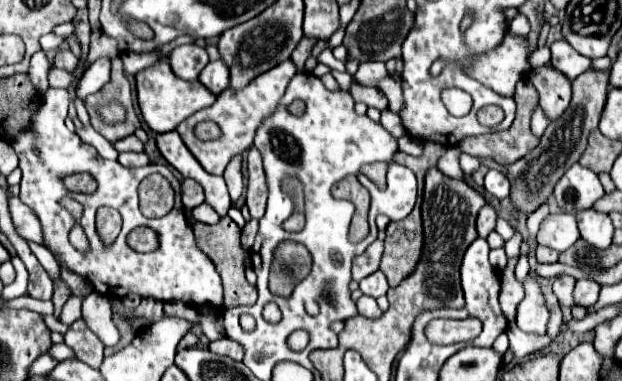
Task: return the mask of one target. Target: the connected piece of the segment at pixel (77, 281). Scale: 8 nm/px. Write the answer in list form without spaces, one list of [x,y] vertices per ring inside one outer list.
[[[53,252],[53,256],[55,256],[55,260],[57,260],[59,268],[61,268],[61,278],[67,282],[67,286],[71,288],[71,292],[73,292],[73,294],[77,294],[77,296],[85,296],[85,294],[89,294],[89,292],[93,290],[93,286],[87,286],[87,284],[85,284],[85,280],[83,280],[79,274],[71,272],[69,268],[65,268],[65,266],[63,266],[63,262],[61,262],[61,258],[59,258],[55,252]]]

